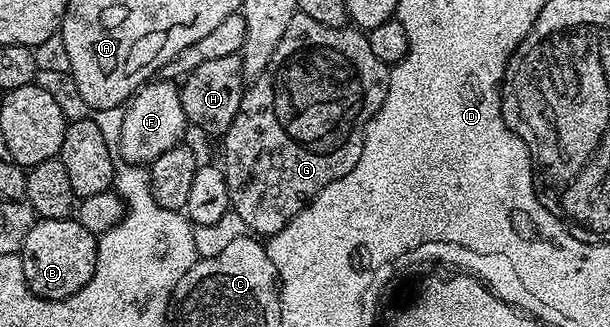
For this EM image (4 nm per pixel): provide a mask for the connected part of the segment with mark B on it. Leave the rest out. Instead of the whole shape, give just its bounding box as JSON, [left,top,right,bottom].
[18,219,97,299]

